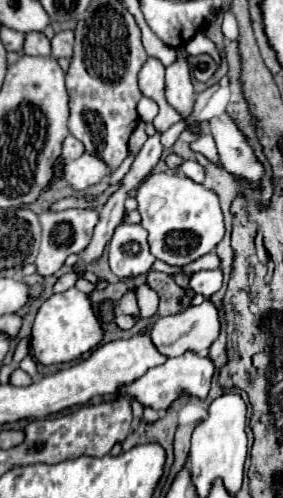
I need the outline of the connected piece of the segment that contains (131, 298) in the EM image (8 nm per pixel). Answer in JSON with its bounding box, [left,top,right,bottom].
[119,290,139,318]

